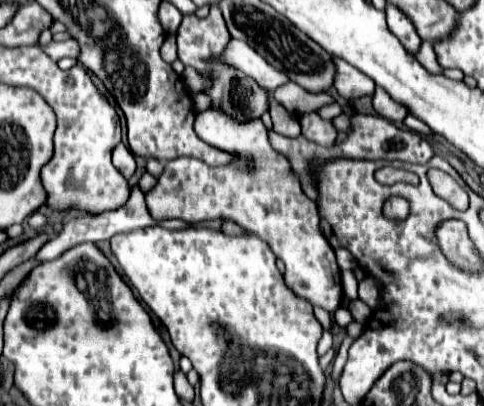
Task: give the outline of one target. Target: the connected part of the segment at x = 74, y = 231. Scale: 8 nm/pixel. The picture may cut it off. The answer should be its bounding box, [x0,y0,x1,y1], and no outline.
[35,185,189,261]

